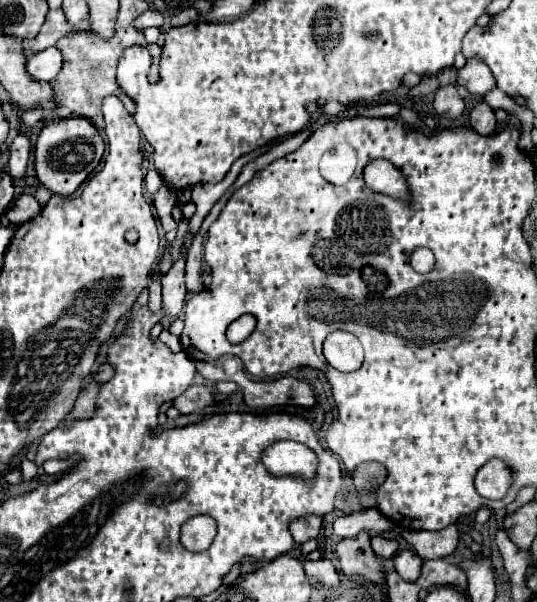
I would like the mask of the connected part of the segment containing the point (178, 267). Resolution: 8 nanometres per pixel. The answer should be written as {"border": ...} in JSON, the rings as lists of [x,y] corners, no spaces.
{"border":[[[185,252],[177,258],[177,262],[171,266],[171,270],[161,278],[163,286],[163,310],[169,316],[177,316],[183,308],[187,288],[185,288]]]}

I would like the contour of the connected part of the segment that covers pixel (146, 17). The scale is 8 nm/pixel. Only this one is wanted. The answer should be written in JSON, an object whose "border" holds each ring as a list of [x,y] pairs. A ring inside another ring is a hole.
{"border":[[[147,10],[145,14],[141,14],[141,16],[137,18],[137,28],[141,28],[141,30],[145,30],[145,28],[149,28],[149,26],[161,28],[163,24],[165,24],[165,18],[163,18],[163,14],[157,12],[157,10]]]}

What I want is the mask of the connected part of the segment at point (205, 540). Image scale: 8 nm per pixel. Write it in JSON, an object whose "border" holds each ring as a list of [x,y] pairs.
{"border":[[[193,516],[181,526],[181,544],[187,550],[199,552],[209,548],[217,534],[217,524],[211,516]]]}

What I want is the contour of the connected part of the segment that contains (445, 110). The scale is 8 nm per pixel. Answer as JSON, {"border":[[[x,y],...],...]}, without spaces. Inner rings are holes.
{"border":[[[447,84],[447,86],[441,86],[437,92],[435,92],[435,98],[433,98],[433,108],[439,116],[447,118],[447,120],[455,120],[463,114],[463,108],[465,108],[465,102],[457,90],[455,84]]]}

